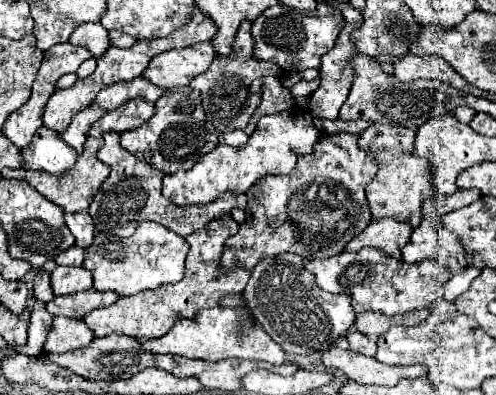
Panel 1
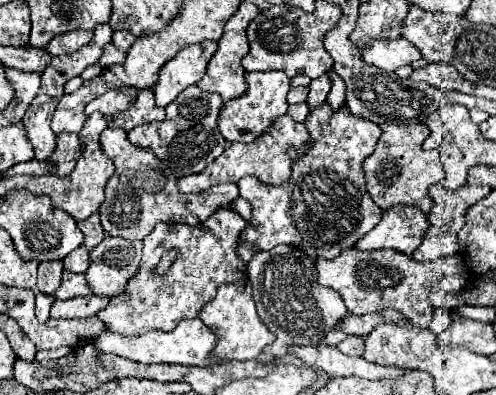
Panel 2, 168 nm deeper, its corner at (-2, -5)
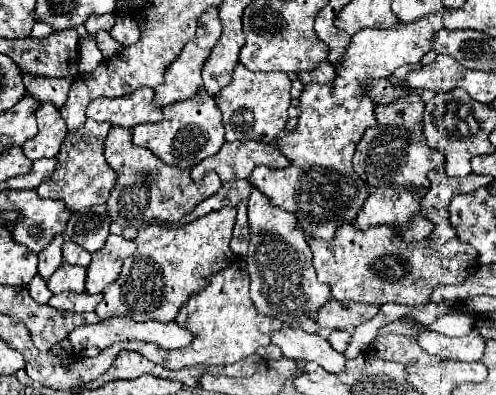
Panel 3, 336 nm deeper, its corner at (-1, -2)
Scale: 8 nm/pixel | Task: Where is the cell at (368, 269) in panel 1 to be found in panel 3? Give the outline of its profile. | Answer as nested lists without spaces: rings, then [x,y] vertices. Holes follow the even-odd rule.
[[[343,222],[333,240],[309,240],[313,252],[313,268],[317,280],[331,288],[335,300],[355,300],[365,304],[429,304],[429,294],[441,284],[461,284],[471,272],[479,270],[479,254],[471,244],[451,238],[445,244],[435,244],[431,238],[423,242],[401,240],[395,226],[371,226],[367,230]]]

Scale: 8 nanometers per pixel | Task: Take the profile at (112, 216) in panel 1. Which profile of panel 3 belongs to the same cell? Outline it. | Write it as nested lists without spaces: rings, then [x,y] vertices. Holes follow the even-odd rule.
[[[113,126],[109,136],[105,138],[105,158],[107,164],[117,172],[117,186],[107,200],[107,210],[113,222],[121,228],[133,226],[143,228],[145,220],[165,220],[177,222],[185,214],[189,214],[199,202],[209,198],[221,188],[221,180],[217,172],[209,172],[203,180],[191,180],[189,170],[181,170],[169,164],[163,164],[153,152],[147,148],[139,148],[131,142],[131,128]]]

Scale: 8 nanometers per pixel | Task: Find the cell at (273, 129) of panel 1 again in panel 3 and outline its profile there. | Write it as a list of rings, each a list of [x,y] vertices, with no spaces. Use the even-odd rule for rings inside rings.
[[[253,140],[225,142],[215,156],[201,160],[191,170],[191,178],[201,180],[211,170],[217,172],[223,182],[249,178],[251,170],[261,164],[269,168],[285,168],[289,160],[279,152],[277,146],[271,146],[265,142],[253,142]]]

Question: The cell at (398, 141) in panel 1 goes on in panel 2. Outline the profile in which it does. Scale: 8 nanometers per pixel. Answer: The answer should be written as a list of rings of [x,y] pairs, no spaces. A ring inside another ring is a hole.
[[[424,123],[412,125],[382,125],[382,135],[374,153],[364,161],[366,171],[366,189],[372,201],[382,209],[390,209],[396,205],[418,207],[426,215],[432,211],[430,187],[444,179],[444,167],[440,163],[440,155],[434,151],[424,151],[422,143],[428,137],[428,127]]]

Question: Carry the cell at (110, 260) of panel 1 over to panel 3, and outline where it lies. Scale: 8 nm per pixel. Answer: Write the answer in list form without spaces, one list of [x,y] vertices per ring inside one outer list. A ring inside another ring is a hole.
[[[109,234],[105,246],[99,252],[93,252],[93,260],[87,268],[87,280],[85,290],[89,294],[103,292],[105,286],[113,284],[113,280],[119,276],[123,260],[135,252],[135,242],[129,242],[121,236]]]

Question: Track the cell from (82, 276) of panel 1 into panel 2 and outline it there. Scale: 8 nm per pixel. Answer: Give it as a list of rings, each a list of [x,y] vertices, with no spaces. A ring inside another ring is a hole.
[[[64,271],[62,273],[62,283],[56,289],[54,297],[56,299],[72,299],[72,297],[86,297],[92,295],[92,289],[88,287],[88,281],[82,273],[72,273]]]

